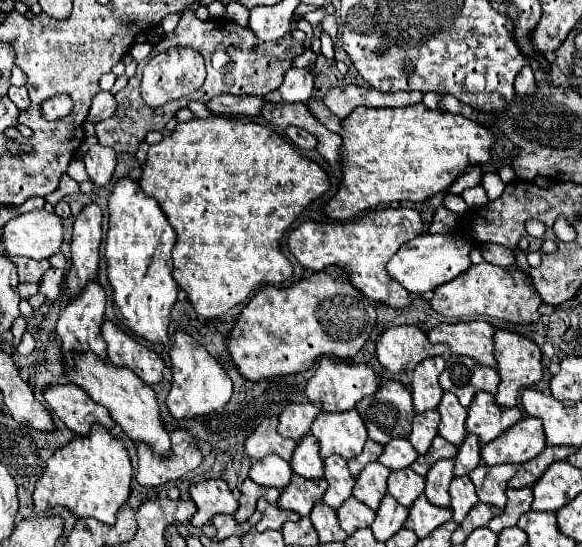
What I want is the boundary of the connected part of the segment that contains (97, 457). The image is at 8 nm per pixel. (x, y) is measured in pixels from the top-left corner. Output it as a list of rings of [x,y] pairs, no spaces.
[[[94,425],[90,435],[78,435],[54,451],[44,475],[36,481],[34,509],[42,513],[54,505],[66,505],[76,517],[96,517],[106,525],[114,525],[116,511],[130,497],[132,475],[126,443],[116,439],[104,425]]]

